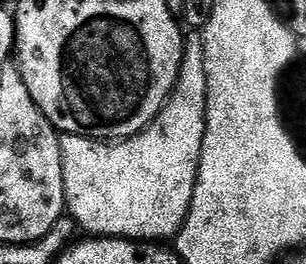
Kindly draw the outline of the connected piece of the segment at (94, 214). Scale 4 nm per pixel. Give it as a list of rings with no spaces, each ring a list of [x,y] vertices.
[[[193,31],[185,38],[184,61],[177,85],[156,119],[141,132],[110,140],[110,145],[108,140],[80,133],[61,137],[68,216],[89,235],[124,237],[142,243],[161,243],[164,237],[176,238],[195,189],[205,134],[206,103],[205,48],[201,33]]]

